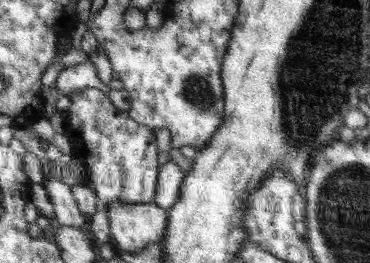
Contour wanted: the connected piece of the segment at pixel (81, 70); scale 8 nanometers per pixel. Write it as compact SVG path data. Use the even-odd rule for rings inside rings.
M91 58L87 63L79 63L62 69L55 84L59 94L68 97L74 93L74 90L83 90L87 87L105 90L105 83L97 77L97 68L93 65Z

